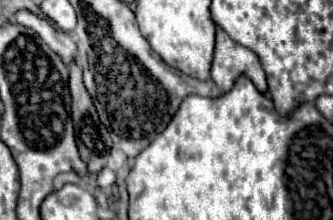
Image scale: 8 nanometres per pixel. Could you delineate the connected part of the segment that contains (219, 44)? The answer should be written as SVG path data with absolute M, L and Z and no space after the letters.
M219 28L211 64L211 78L223 92L227 92L239 74L247 74L259 92L267 90L265 72L261 68L259 56L255 56L255 52L251 52L249 48L233 42L227 32Z

